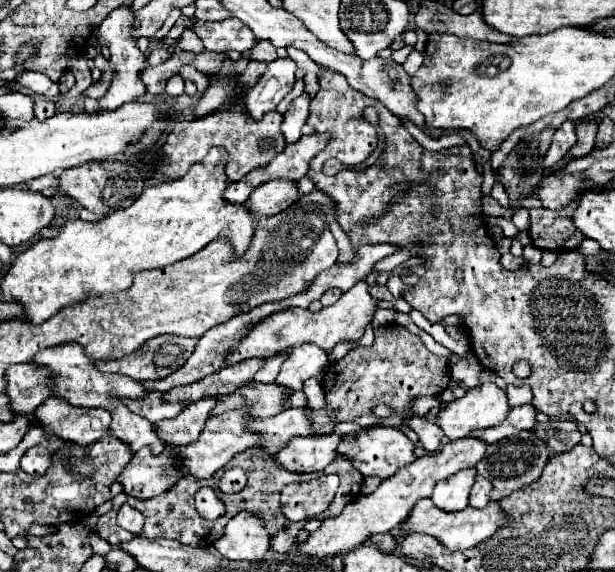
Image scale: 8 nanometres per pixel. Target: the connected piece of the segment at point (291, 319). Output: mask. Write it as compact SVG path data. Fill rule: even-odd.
M362 280L356 286L352 286L348 292L344 292L334 306L322 308L320 312L310 312L308 308L288 308L288 310L274 312L252 328L252 332L230 354L226 364L232 366L232 364L246 360L246 358L270 358L278 352L290 350L290 348L304 344L304 342L318 344L320 348L328 348L328 352L330 352L334 348L334 344L340 340L362 338L366 326L372 322L372 318L378 310L378 304L380 304L380 300L372 296L370 284Z

